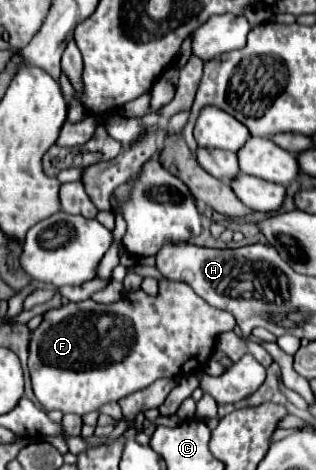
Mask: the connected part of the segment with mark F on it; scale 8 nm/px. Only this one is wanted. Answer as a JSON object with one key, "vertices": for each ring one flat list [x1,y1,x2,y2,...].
{"vertices":[[160,280,156,296,148,296,144,290,128,290,112,304,100,304,90,298,82,302,68,302,60,308,50,308,40,326,32,332,28,358,32,388,44,410,60,410,64,414,72,412,82,416,108,402,118,402,120,398,150,386,158,378,174,378,180,372,192,374,198,368,200,352,200,370,206,370,212,350,216,348,216,338,222,332,230,332,234,326,236,322,232,314,206,306,206,302,202,302,190,286,174,280]]}

